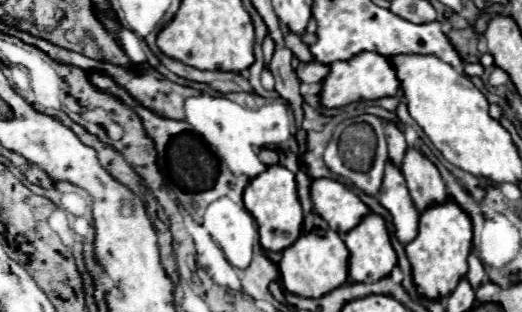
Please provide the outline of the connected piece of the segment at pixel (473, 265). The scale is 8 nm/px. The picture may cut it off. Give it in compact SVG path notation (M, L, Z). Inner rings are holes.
M472 253L472 255L468 257L468 273L466 273L466 279L470 281L472 289L478 289L478 285L480 285L482 281L486 281L486 271L484 271L484 267L480 265L476 253Z

